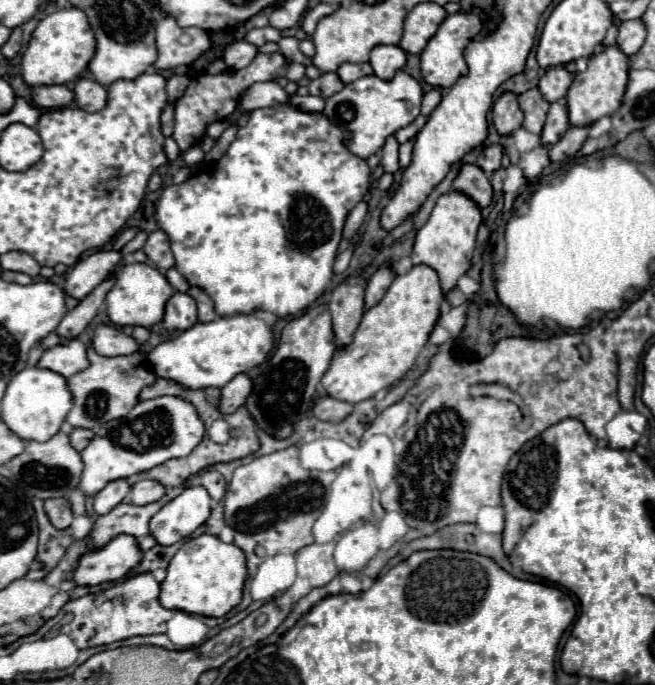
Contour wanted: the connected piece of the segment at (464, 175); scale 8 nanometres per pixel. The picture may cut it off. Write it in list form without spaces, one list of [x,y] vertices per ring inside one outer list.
[[[462,164],[452,186],[454,186],[454,190],[466,192],[480,208],[484,208],[492,202],[490,178],[476,164]]]

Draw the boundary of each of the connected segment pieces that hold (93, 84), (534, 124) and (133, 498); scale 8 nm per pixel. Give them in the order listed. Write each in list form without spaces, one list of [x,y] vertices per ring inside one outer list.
[[[80,78],[74,86],[74,102],[80,110],[98,112],[106,106],[106,88],[92,78]]]
[[[538,88],[524,92],[522,98],[518,96],[518,102],[520,102],[520,108],[524,112],[524,124],[522,126],[534,134],[540,134],[544,128],[550,104],[546,100],[542,100],[542,94],[538,92]]]
[[[142,478],[138,480],[134,486],[132,486],[132,492],[130,492],[130,502],[132,504],[150,504],[150,502],[156,502],[164,496],[166,488],[158,482],[158,480],[152,480],[152,478]]]

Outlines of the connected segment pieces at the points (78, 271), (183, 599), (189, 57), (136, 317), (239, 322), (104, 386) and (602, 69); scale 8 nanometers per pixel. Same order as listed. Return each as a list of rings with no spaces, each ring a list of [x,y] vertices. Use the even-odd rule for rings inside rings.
[[[114,250],[106,252],[94,252],[88,258],[80,260],[76,266],[72,266],[66,272],[64,282],[64,294],[82,300],[86,294],[90,294],[102,280],[106,280],[116,266],[122,262],[122,254]]]
[[[200,534],[188,538],[170,560],[168,574],[160,584],[160,604],[170,610],[220,618],[240,604],[246,576],[246,556],[236,544],[226,544],[212,534]]]
[[[166,16],[156,28],[158,58],[152,64],[158,72],[192,64],[210,48],[210,36],[200,28],[180,28],[174,18]]]
[[[124,264],[120,268],[120,276],[114,284],[114,288],[106,296],[106,312],[114,326],[144,326],[152,328],[158,324],[164,316],[166,300],[176,292],[168,280],[162,276],[162,272],[148,264]]]
[[[234,314],[220,316],[212,322],[194,324],[186,332],[178,334],[174,340],[158,344],[150,354],[146,354],[146,362],[156,376],[172,378],[184,388],[222,388],[236,374],[248,372],[250,368],[262,364],[272,348],[272,326],[268,326],[256,314]]]
[[[88,346],[88,360],[90,366],[86,370],[68,378],[68,390],[72,394],[74,406],[66,416],[66,424],[72,428],[98,430],[102,424],[126,416],[126,412],[130,412],[130,408],[134,408],[138,402],[140,390],[156,380],[156,376],[144,366],[144,356],[140,352],[108,358],[100,356],[92,346]]]
[[[606,46],[600,54],[592,56],[588,62],[588,68],[584,72],[578,72],[574,76],[574,82],[568,90],[568,116],[572,126],[586,126],[602,116],[614,114],[624,98],[626,92],[626,80],[628,80],[628,70],[630,70],[630,58],[616,46]]]

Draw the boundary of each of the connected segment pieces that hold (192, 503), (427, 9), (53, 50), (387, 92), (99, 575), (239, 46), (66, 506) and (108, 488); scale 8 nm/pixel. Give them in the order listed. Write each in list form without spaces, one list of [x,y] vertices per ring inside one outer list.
[[[202,486],[186,488],[180,496],[162,506],[150,520],[150,534],[160,546],[188,538],[210,516],[210,496]]]
[[[422,2],[416,4],[406,20],[404,20],[404,34],[400,40],[400,48],[408,54],[420,54],[428,40],[436,34],[440,22],[446,18],[446,10],[440,4]]]
[[[78,8],[56,10],[48,14],[44,20],[38,22],[36,30],[30,36],[30,42],[22,54],[20,70],[22,80],[28,86],[42,86],[42,84],[66,84],[80,76],[80,72],[88,66],[96,48],[94,32],[90,30],[88,18]]]
[[[398,70],[398,74],[388,82],[382,82],[382,78],[372,74],[346,84],[340,92],[326,98],[324,114],[330,118],[332,124],[352,132],[352,142],[348,144],[350,152],[360,158],[368,158],[384,146],[388,136],[396,134],[400,128],[408,126],[418,116],[420,102],[422,88],[418,80],[404,70]]]
[[[116,536],[106,546],[90,550],[80,556],[74,568],[76,586],[96,586],[120,580],[142,558],[134,536]]]
[[[238,40],[238,42],[226,46],[222,58],[230,70],[240,70],[240,68],[248,66],[256,54],[258,54],[258,48],[254,44]]]
[[[66,498],[46,500],[46,502],[44,502],[44,508],[46,508],[46,514],[48,514],[50,522],[52,522],[58,530],[66,530],[66,528],[72,524],[72,520],[74,520],[70,502],[68,502]]]
[[[114,480],[106,484],[96,496],[94,496],[94,512],[96,514],[108,514],[112,508],[116,508],[130,492],[130,486],[126,480]]]

